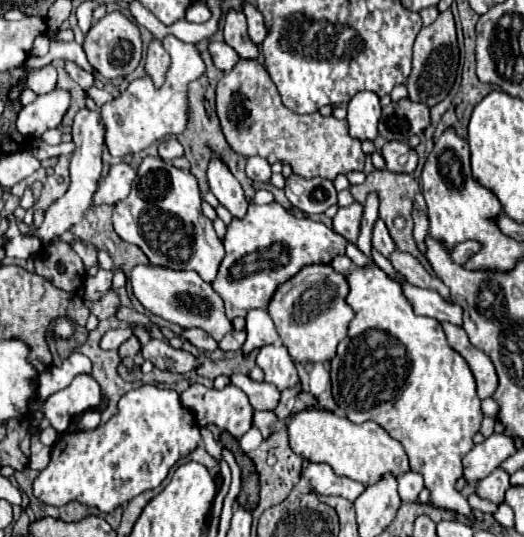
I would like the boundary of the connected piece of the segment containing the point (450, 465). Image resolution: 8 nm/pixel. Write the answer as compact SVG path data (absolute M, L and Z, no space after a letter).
M368 195L366 205L364 205L364 217L362 217L362 223L368 223L368 229L364 227L364 229L360 231L358 243L356 243L358 249L368 257L368 265L364 265L364 267L356 267L356 269L346 277L348 287L350 287L350 293L348 293L346 301L348 301L348 305L356 311L358 317L352 319L352 323L350 323L350 327L348 327L348 335L346 335L346 339L340 341L340 345L338 345L338 353L336 353L336 357L330 361L332 395L334 395L334 401L336 401L336 405L338 405L336 411L338 411L340 415L348 417L348 419L354 421L354 423L376 421L384 431L390 433L390 437L398 439L398 441L404 445L406 455L408 455L408 459L410 459L410 469L416 471L416 473L420 473L420 475L424 477L424 485L430 489L430 499L434 501L434 505L442 505L442 507L446 507L446 509L452 509L452 511L456 511L456 513L462 513L462 515L466 515L470 521L474 521L474 515L472 515L472 509L470 509L468 501L454 489L454 483L462 477L462 463L460 463L460 461L462 461L462 457L474 447L472 437L478 433L480 423L482 423L482 409L480 409L480 399L478 399L478 395L476 395L476 381L474 381L474 375L472 375L468 363L466 363L466 361L464 361L464 359L462 359L462 357L460 357L460 355L446 343L446 337L444 337L444 331L442 331L440 323L438 323L436 319L432 319L432 317L420 317L420 315L416 315L416 313L412 311L412 305L406 301L406 297L402 297L402 287L400 287L396 281L392 281L392 279L390 279L390 277L376 265L376 261L372 259L372 229L374 229L376 219L378 219L378 197Z

